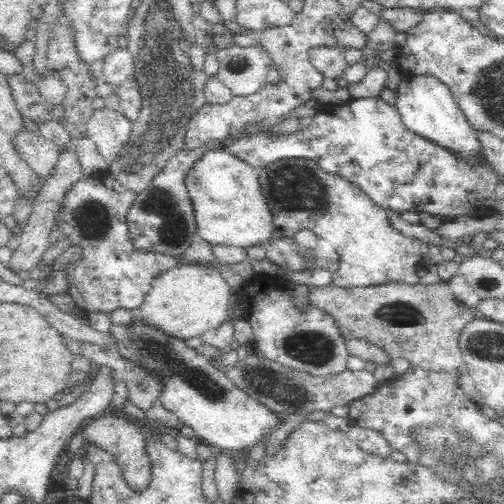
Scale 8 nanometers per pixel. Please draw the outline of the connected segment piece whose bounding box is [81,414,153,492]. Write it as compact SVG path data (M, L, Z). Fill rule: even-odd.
M106 414L93 420L81 434L85 442L97 445L112 457L128 487L136 492L144 492L150 486L153 481L153 464L147 451L147 440L134 421Z

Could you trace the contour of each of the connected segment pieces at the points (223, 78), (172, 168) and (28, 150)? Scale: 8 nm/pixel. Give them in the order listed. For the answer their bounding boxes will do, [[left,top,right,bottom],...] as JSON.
[[214,46,271,97],[128,148,208,258],[18,131,61,179]]

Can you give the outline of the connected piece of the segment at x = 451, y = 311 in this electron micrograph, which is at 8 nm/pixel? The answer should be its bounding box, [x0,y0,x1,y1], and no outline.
[311,282,473,372]

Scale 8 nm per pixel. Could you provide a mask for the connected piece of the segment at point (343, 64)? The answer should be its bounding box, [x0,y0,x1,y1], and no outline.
[309,46,350,80]

